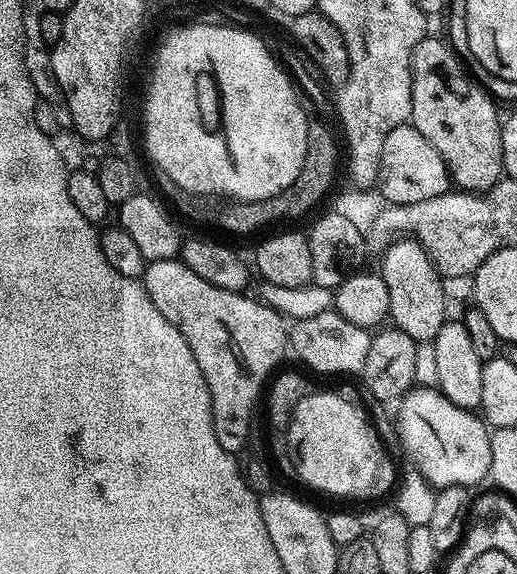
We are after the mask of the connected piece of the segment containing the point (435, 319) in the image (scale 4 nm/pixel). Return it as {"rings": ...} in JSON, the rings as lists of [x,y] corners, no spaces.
{"rings":[[[399,238],[394,241],[395,246],[388,250],[384,260],[381,275],[385,286],[389,286],[389,310],[390,319],[394,327],[405,330],[409,338],[417,342],[434,341],[436,334],[441,330],[441,326],[448,319],[449,301],[443,296],[443,277],[435,269],[435,263],[427,257],[427,251],[419,245],[419,241],[414,238]]]}

